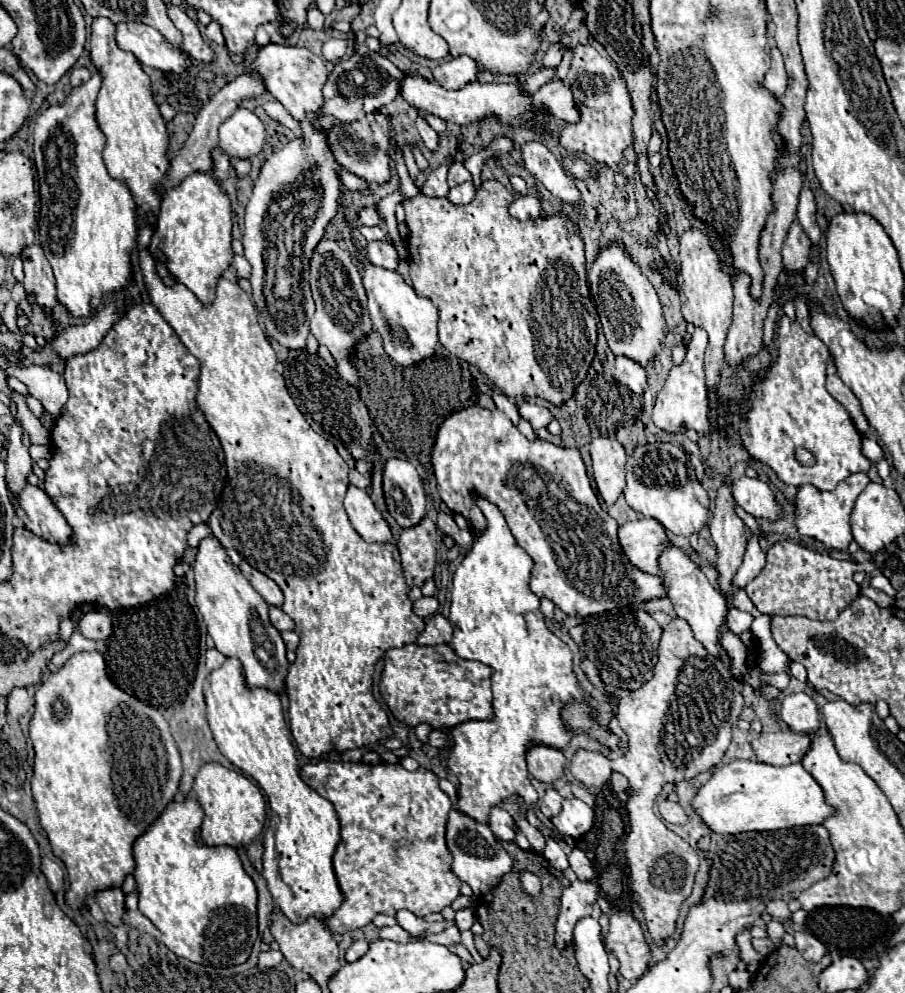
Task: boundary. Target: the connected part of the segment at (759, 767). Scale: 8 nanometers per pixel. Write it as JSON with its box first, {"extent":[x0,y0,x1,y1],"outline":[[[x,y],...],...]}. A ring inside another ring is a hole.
{"extent":[692,759,834,835],"outline":[[[744,759],[718,767],[708,783],[698,789],[692,799],[692,809],[706,823],[706,827],[718,835],[816,825],[834,813],[824,799],[822,787],[800,763],[774,767]]]}

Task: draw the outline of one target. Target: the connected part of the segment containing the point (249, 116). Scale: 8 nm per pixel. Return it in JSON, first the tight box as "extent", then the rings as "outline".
{"extent":[220,107,264,159],"outline":[[[238,107],[230,119],[220,125],[220,147],[234,157],[250,159],[264,145],[264,123],[254,111]]]}

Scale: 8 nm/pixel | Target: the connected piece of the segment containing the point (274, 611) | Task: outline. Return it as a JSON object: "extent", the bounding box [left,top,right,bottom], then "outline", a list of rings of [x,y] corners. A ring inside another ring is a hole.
{"extent":[270,607,294,633],"outline":[[[270,607],[270,621],[272,621],[272,625],[274,625],[280,633],[284,633],[284,631],[294,631],[292,619],[290,619],[282,609],[278,609],[278,607]]]}

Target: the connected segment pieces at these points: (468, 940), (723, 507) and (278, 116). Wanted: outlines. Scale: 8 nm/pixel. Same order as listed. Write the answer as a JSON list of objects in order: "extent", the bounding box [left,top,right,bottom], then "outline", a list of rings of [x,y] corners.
[{"extent":[461,930,484,963],"outline":[[[471,930],[461,932],[461,944],[465,945],[476,963],[481,963],[484,959],[477,952],[474,945],[474,934]]]},{"extent":[710,483,762,617],"outline":[[[722,483],[722,487],[718,489],[718,497],[716,497],[716,511],[714,511],[714,519],[710,521],[710,533],[712,533],[712,539],[716,543],[716,551],[718,551],[718,559],[716,559],[716,571],[718,571],[718,583],[720,583],[720,593],[724,597],[730,599],[730,605],[734,609],[740,609],[740,611],[746,611],[750,613],[752,617],[756,615],[762,615],[754,605],[752,601],[748,599],[748,595],[744,593],[744,589],[736,587],[732,583],[742,559],[744,559],[744,551],[746,551],[746,531],[744,531],[744,521],[734,513],[734,499],[732,499],[732,491],[730,491],[730,483]]]},{"extent":[262,101,302,137],"outline":[[[278,101],[266,102],[262,105],[262,108],[272,119],[288,127],[296,137],[302,136],[302,130],[300,129],[298,121]]]}]

